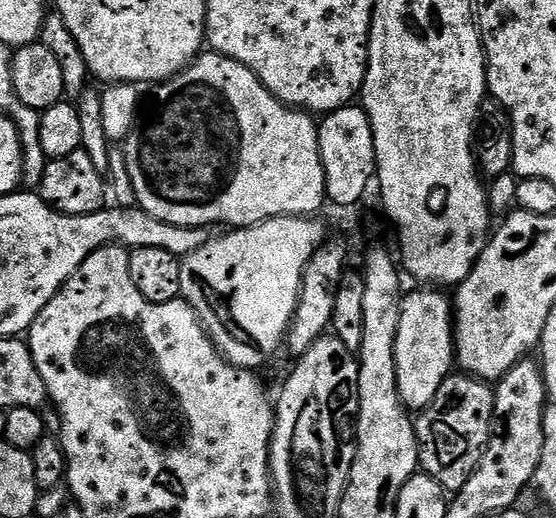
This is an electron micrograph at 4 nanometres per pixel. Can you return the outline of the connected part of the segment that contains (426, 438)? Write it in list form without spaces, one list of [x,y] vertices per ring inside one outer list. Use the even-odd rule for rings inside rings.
[[[451,373],[439,385],[431,405],[416,416],[417,457],[424,474],[431,476],[446,492],[456,493],[475,473],[489,444],[493,429],[494,388],[486,380],[464,373]]]

